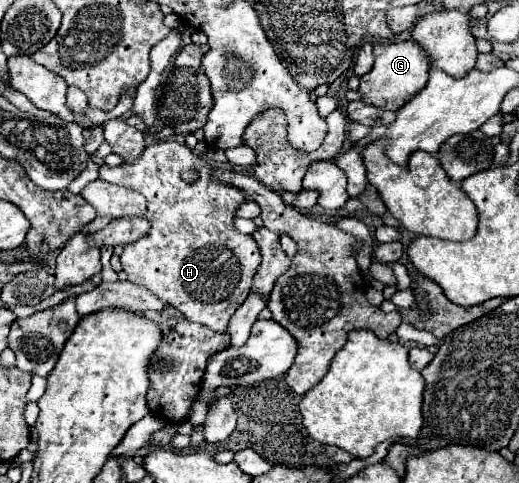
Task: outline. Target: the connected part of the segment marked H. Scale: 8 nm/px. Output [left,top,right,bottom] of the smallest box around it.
[100,140,262,332]

